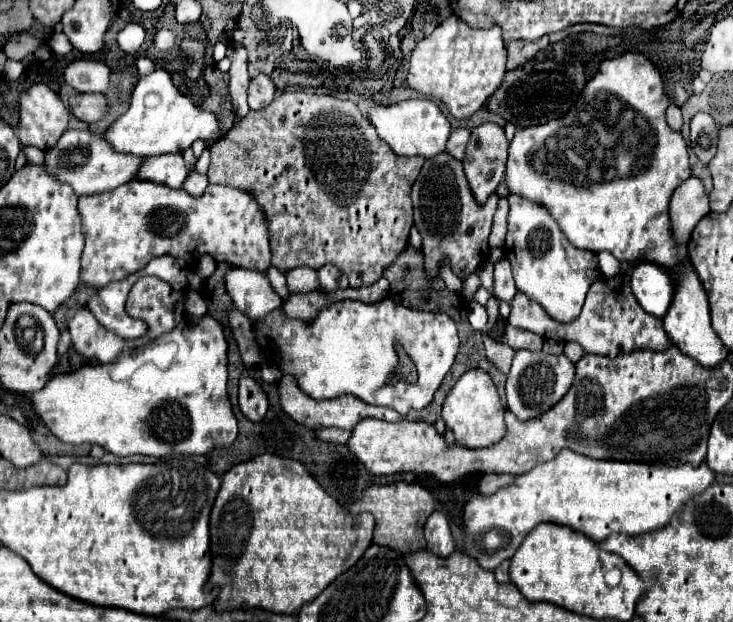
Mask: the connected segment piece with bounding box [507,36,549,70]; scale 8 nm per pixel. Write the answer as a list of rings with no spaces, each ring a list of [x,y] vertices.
[[[543,36],[535,42],[525,42],[525,40],[515,40],[515,42],[509,42],[507,44],[507,54],[509,54],[509,60],[507,60],[507,70],[513,70],[521,64],[525,64],[527,60],[531,60],[539,50],[547,48],[549,46],[549,36]]]

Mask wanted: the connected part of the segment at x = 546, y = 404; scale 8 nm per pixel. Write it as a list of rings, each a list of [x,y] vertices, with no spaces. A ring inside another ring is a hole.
[[[517,350],[513,356],[513,366],[507,374],[507,408],[519,420],[533,420],[551,410],[571,388],[575,378],[575,366],[561,356],[549,356],[543,352]]]

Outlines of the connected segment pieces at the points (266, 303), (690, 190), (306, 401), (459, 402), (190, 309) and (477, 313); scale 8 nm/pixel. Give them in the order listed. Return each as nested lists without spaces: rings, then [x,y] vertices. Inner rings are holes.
[[[233,268],[225,276],[225,288],[235,304],[249,320],[263,320],[273,310],[281,308],[283,300],[273,292],[269,280],[261,272],[249,272],[245,268]]]
[[[699,178],[685,180],[669,200],[671,232],[677,246],[687,246],[697,222],[709,212],[709,198]]]
[[[285,374],[279,382],[279,394],[281,394],[281,406],[283,410],[297,420],[299,424],[305,424],[307,428],[317,428],[317,426],[335,426],[335,428],[343,428],[343,430],[353,430],[355,424],[363,418],[379,418],[379,420],[387,420],[387,422],[397,422],[403,416],[397,414],[391,408],[379,408],[379,406],[371,406],[367,402],[361,402],[355,396],[339,396],[333,400],[313,400],[311,396],[307,396],[299,386],[297,380],[291,374]]]
[[[469,370],[449,390],[443,402],[441,418],[445,420],[445,426],[455,434],[457,444],[465,448],[487,448],[487,446],[497,444],[505,436],[503,414],[505,410],[501,408],[497,388],[491,382],[489,374],[481,370]]]
[[[189,290],[187,298],[185,298],[185,310],[191,316],[205,316],[207,314],[207,304],[205,304],[205,300],[203,300],[201,294]]]
[[[471,302],[471,308],[469,308],[469,322],[475,330],[483,330],[485,324],[487,324],[487,312],[483,306],[479,308],[473,308],[473,306],[479,306],[477,302]]]

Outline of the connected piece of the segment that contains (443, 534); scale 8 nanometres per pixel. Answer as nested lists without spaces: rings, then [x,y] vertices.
[[[433,512],[425,524],[425,540],[429,544],[429,552],[437,556],[451,556],[455,552],[455,540],[449,528],[449,522],[443,512]]]

